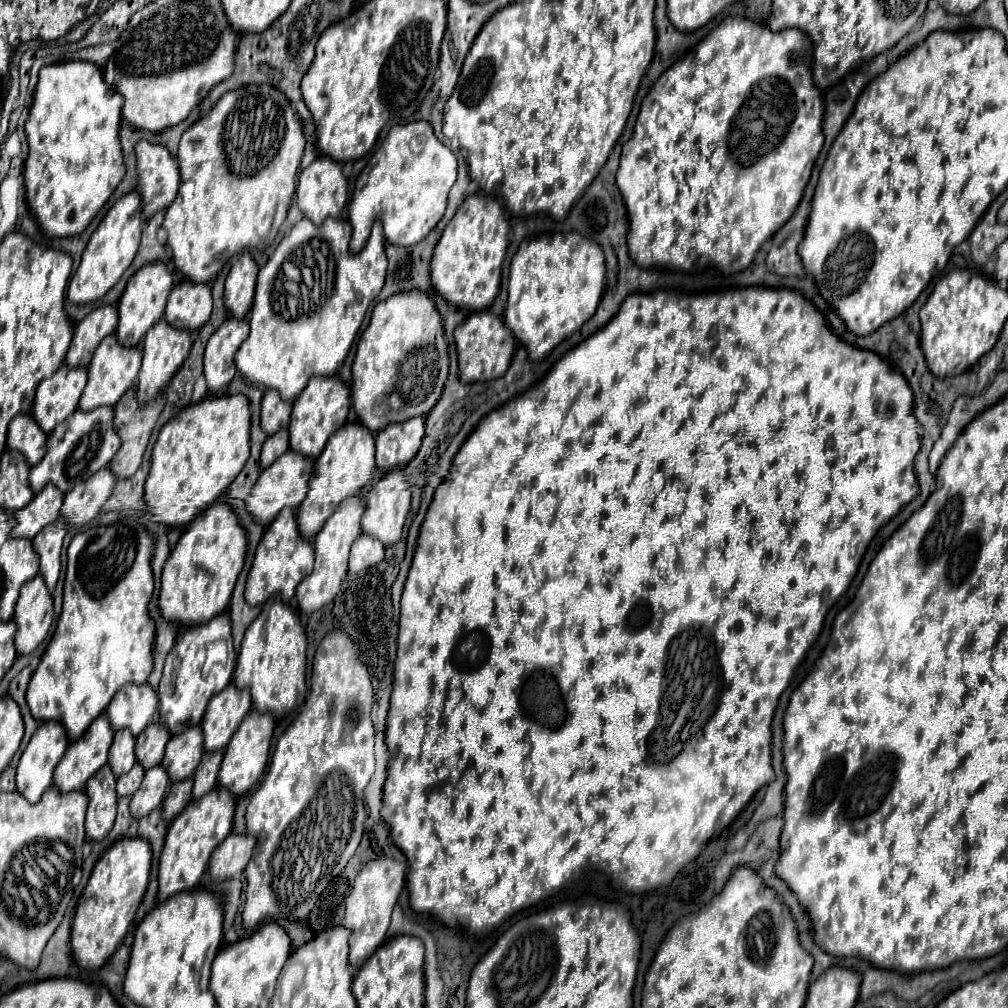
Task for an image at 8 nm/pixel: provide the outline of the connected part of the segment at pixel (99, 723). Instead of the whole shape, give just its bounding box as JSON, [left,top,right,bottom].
[55,715,113,793]

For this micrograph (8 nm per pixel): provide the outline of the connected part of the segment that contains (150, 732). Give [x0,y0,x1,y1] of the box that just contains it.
[135,723,171,769]

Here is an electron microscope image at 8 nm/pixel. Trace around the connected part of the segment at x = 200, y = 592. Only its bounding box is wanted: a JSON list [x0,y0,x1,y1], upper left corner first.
[159,501,247,625]

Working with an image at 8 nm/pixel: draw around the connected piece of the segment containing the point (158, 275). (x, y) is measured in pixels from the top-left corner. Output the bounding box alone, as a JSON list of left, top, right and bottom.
[117,261,173,347]

